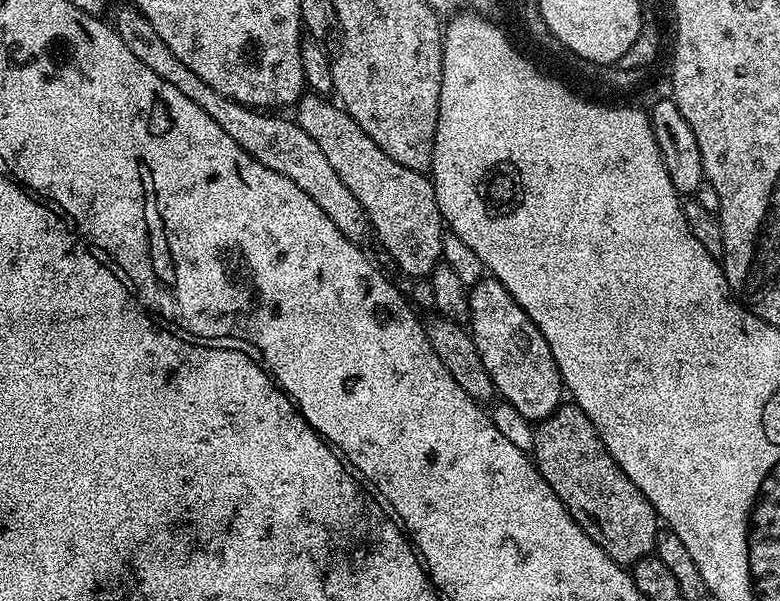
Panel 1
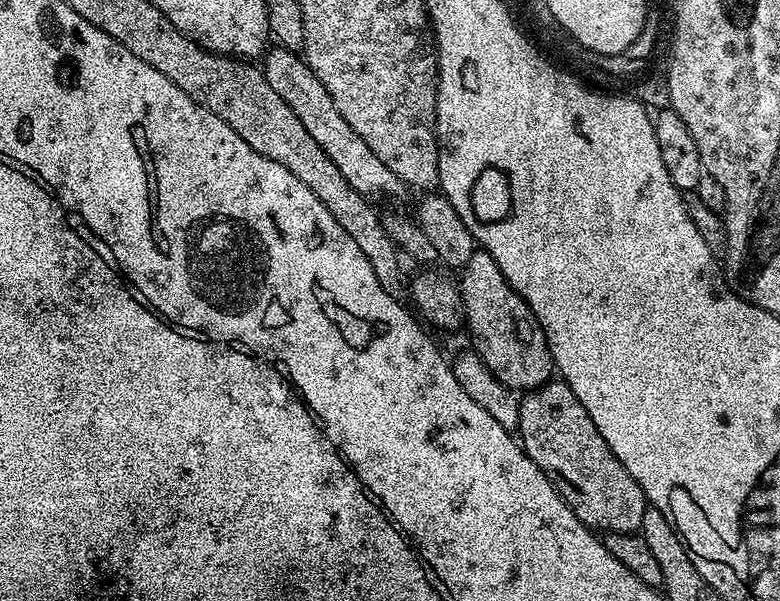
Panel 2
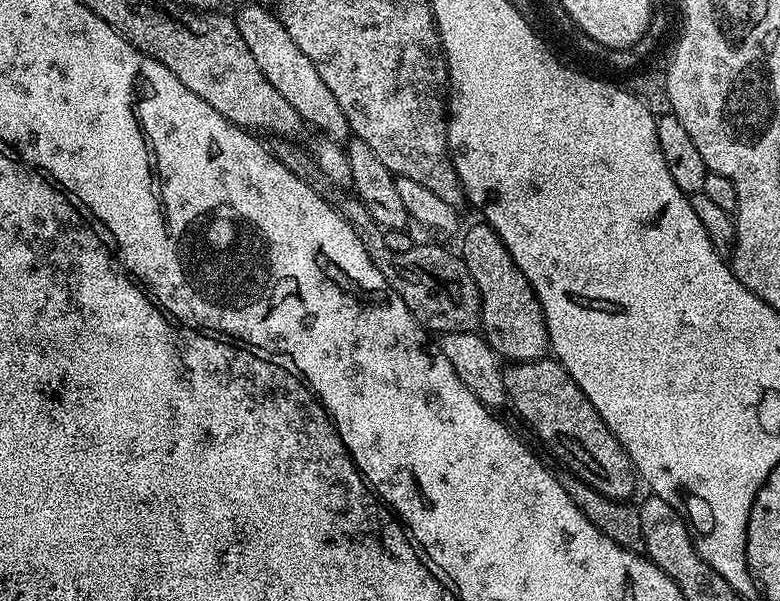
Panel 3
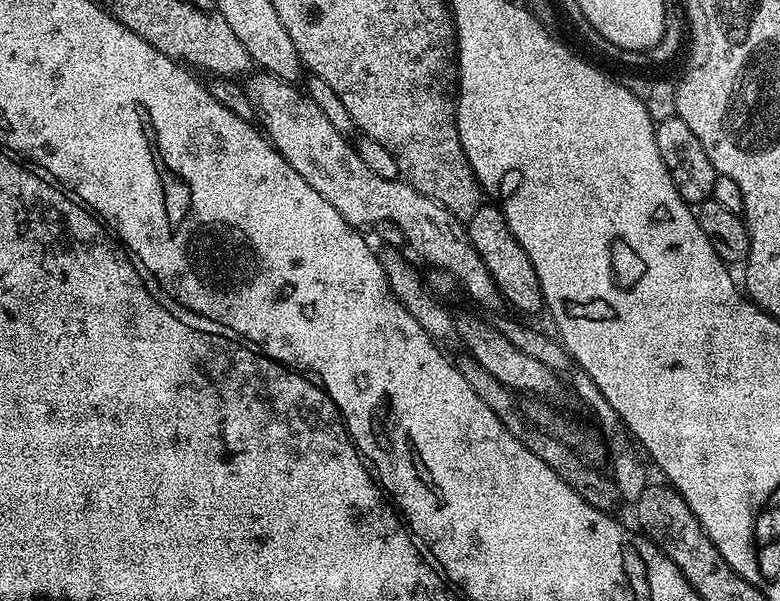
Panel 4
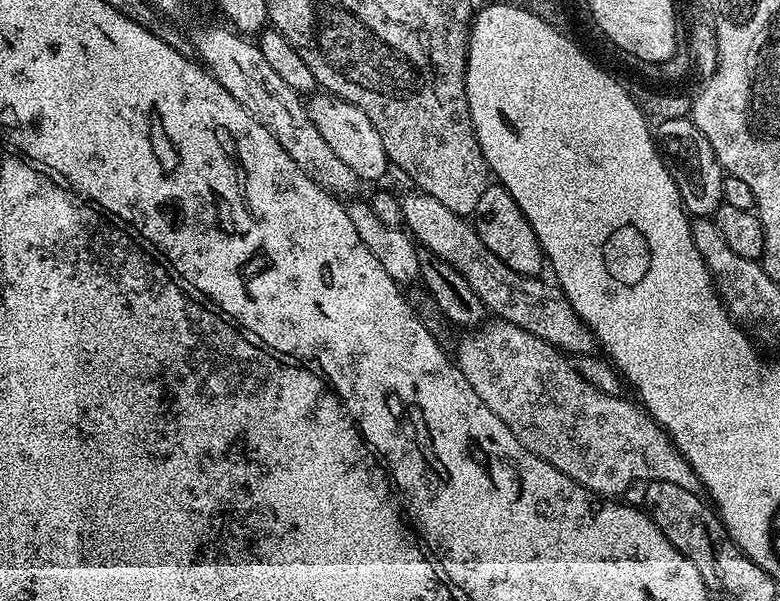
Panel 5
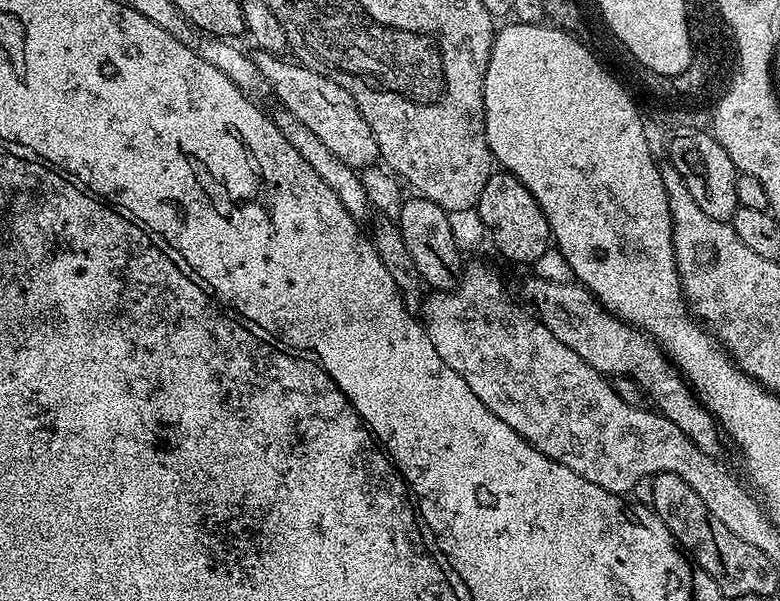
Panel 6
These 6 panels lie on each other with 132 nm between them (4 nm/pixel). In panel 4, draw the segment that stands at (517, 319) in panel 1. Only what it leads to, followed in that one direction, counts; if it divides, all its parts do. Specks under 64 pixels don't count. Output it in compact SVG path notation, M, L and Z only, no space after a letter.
M481 203L480 209L466 221L466 227L470 242L474 242L474 250L478 250L482 262L486 262L486 268L496 279L501 297L507 303L509 300L520 312L541 311L544 308L544 295L538 282L538 274L534 274L534 266L530 258L526 258L526 250L518 246L518 238L514 238L514 234L510 232L502 210L495 203Z

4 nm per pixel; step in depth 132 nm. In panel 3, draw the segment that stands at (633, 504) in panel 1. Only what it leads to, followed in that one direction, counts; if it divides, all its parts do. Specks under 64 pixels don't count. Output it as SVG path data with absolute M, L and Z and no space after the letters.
M545 358L543 360L527 360L521 364L509 363L504 368L504 381L506 382L506 394L510 404L516 407L516 412L536 431L536 436L553 452L560 456L560 460L565 464L567 471L573 476L577 476L582 482L586 482L592 488L598 490L598 494L606 494L606 498L627 501L628 496L638 485L638 473L632 466L632 460L626 454L624 447L614 438L612 431L602 422L598 410L582 394L578 382L570 378L568 371L560 365L555 358Z

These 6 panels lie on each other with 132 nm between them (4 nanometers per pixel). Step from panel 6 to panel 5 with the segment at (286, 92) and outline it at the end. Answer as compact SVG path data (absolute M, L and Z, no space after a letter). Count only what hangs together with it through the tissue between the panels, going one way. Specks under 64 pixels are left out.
M320 90L307 97L306 107L310 122L318 126L318 134L322 134L326 146L330 146L330 150L334 150L334 154L338 154L338 158L342 158L342 162L346 162L346 166L350 166L350 170L358 174L361 182L380 180L387 174L390 161L386 146L382 146L382 137L378 135L378 130L374 130L374 122L370 122L370 118L366 118L366 114L358 110L358 106L332 95L331 92Z

